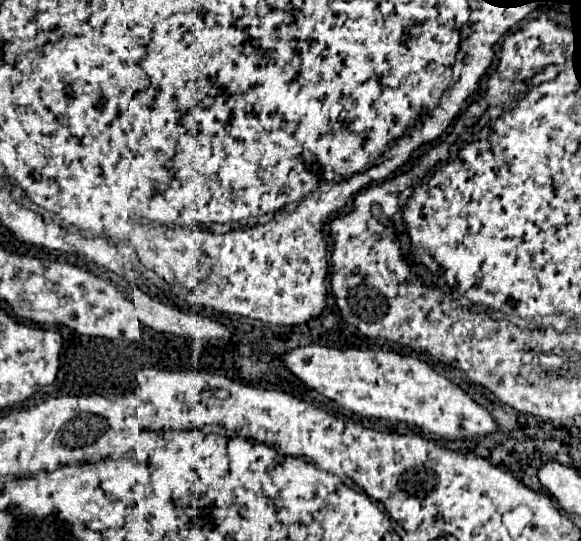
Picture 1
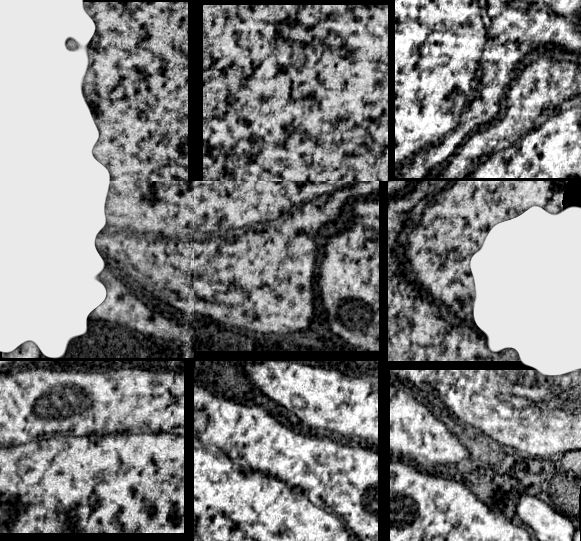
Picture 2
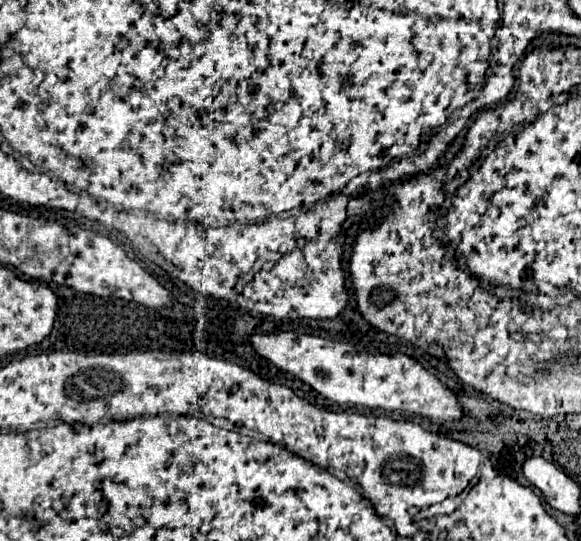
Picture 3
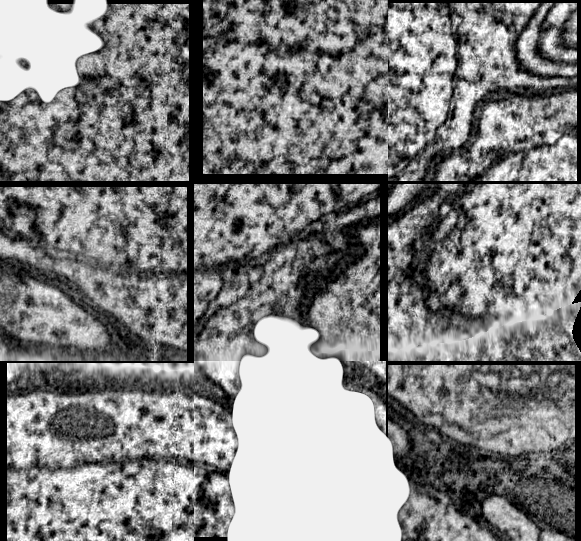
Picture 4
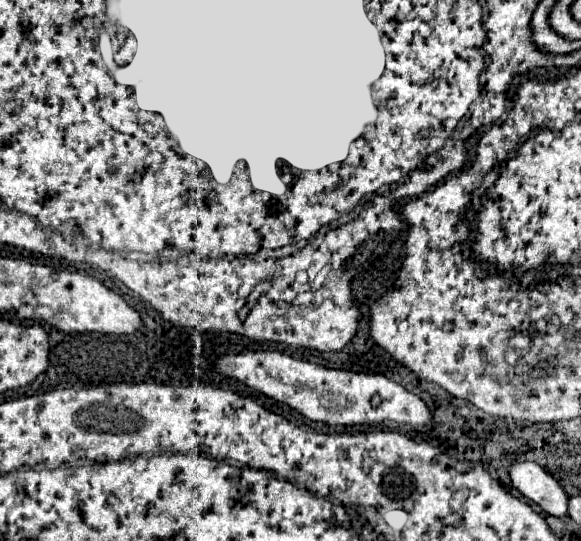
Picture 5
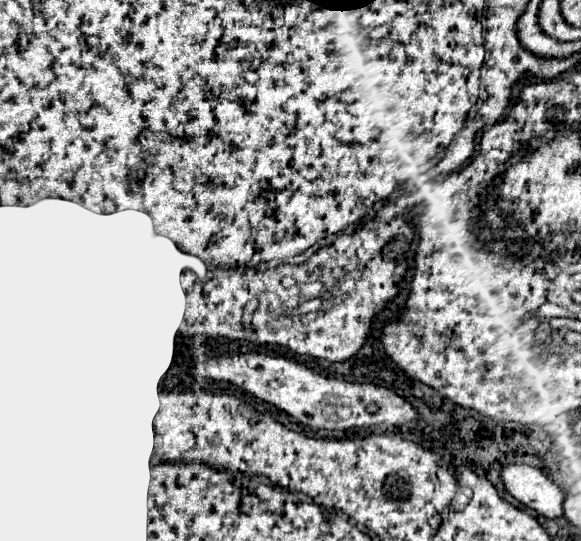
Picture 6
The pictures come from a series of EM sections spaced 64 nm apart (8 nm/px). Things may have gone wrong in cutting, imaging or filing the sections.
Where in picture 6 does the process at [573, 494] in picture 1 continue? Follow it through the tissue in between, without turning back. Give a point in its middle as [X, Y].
[528, 485]

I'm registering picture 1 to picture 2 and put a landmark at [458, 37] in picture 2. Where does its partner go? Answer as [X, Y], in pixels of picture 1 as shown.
[446, 17]

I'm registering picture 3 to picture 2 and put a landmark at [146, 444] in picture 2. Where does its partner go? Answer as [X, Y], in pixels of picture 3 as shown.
[171, 425]

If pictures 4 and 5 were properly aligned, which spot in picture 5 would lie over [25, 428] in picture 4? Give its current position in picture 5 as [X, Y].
[45, 425]

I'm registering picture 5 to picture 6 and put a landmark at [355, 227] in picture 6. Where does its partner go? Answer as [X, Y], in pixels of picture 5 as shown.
[353, 222]

